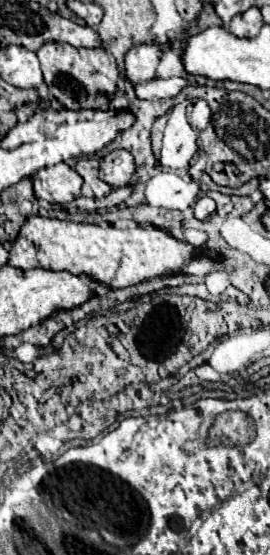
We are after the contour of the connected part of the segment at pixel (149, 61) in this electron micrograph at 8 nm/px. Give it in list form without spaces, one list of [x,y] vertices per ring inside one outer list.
[[[172,41],[160,45],[160,43],[142,43],[134,45],[126,55],[124,55],[124,65],[126,65],[126,79],[130,83],[144,83],[156,79],[156,67],[166,51],[172,49]]]

